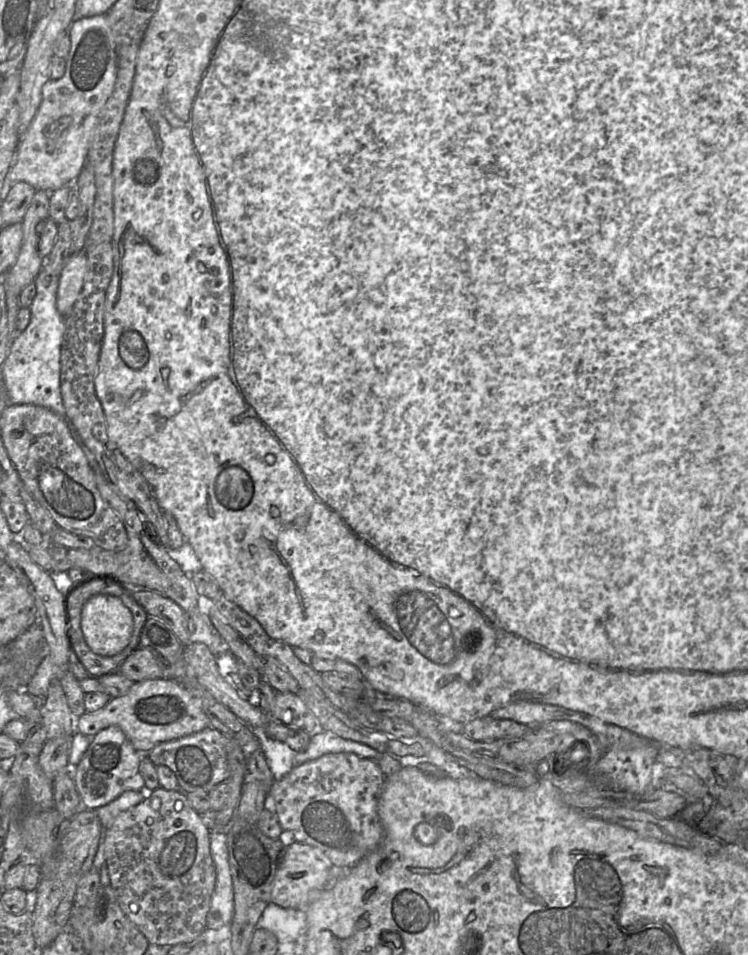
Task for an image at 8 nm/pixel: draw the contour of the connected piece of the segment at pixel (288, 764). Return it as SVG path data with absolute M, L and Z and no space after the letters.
M250 728L258 739L274 780L280 780L294 767L296 754L287 744L269 738L264 728Z

